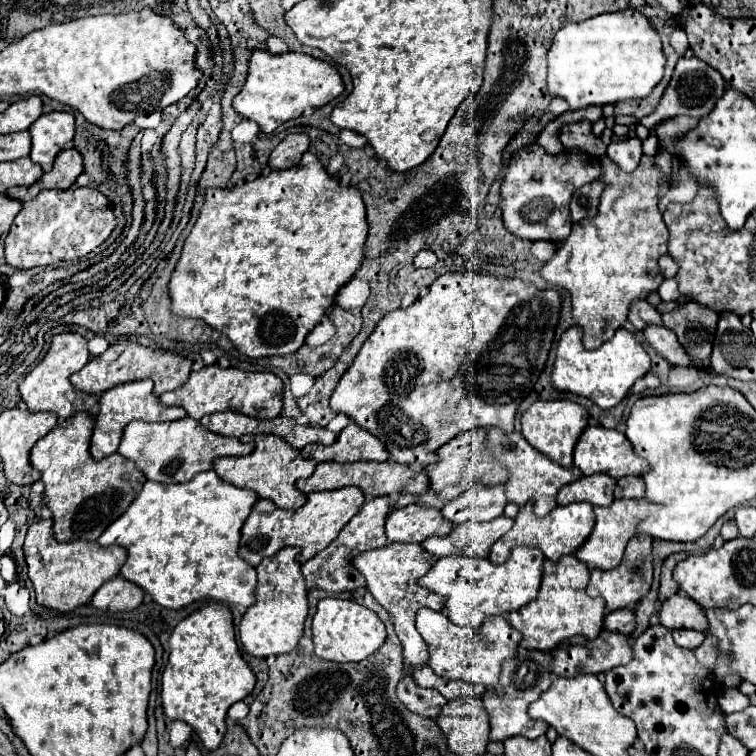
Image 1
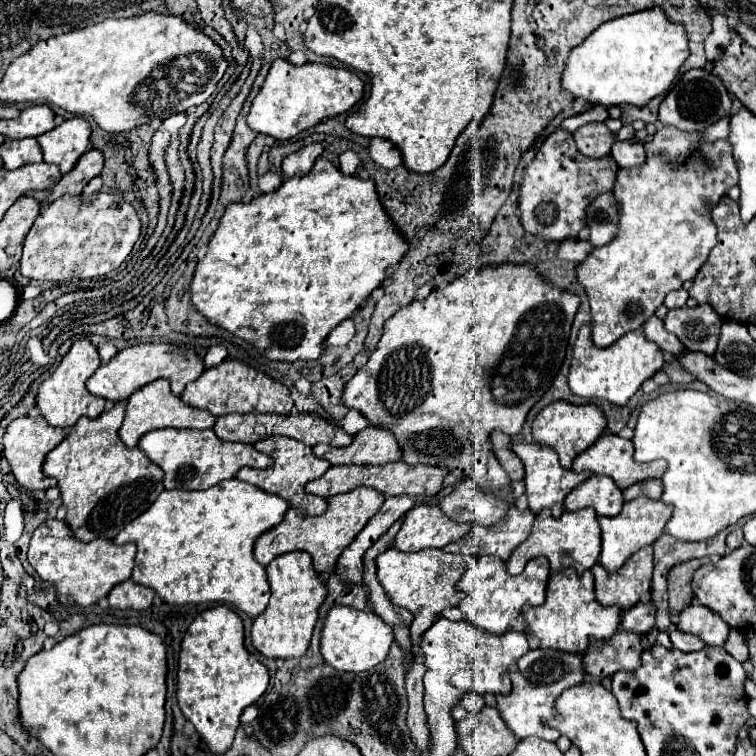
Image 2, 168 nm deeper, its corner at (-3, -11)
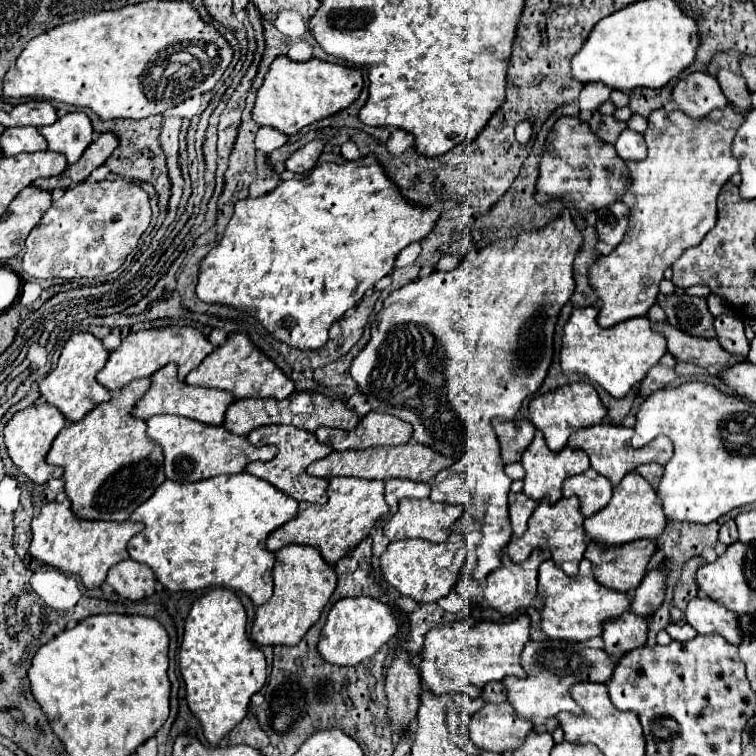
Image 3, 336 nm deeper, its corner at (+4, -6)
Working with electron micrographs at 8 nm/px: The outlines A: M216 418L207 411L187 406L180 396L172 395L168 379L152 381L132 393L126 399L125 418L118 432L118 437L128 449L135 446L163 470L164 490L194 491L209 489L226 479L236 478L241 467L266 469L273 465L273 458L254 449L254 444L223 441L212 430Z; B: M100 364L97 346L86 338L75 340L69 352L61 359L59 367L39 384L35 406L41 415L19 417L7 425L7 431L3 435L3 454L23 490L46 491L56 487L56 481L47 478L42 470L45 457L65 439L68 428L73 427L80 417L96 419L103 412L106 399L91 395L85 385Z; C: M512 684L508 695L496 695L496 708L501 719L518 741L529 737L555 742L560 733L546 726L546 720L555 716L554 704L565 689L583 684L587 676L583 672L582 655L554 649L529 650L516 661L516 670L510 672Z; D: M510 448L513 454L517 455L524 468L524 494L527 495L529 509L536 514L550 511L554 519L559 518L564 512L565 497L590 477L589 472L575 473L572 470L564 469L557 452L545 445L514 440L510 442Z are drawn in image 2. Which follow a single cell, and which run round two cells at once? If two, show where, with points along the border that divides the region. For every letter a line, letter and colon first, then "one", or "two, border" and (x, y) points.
A: two, border (211, 428), (156, 428), (145, 432), (138, 439), (136, 445)
B: two, border (40, 416), (53, 426), (60, 426), (67, 430)
C: one
D: one

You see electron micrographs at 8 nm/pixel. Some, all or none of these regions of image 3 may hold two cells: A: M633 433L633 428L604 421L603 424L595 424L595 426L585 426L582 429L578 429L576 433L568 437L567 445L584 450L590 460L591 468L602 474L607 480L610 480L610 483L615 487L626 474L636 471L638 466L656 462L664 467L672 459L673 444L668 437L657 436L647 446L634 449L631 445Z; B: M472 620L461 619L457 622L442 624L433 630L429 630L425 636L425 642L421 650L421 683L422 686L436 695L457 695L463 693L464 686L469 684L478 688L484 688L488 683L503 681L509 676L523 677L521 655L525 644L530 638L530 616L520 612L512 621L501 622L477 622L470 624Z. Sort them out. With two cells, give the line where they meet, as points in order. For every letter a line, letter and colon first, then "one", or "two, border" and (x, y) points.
A: one
B: one

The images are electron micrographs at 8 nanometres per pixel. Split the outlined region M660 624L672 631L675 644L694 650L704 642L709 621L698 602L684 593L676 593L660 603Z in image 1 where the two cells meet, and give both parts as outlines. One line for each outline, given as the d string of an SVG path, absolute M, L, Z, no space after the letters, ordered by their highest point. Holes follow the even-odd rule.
M676 593L660 603L660 624L668 630L690 629L707 633L709 621L698 602L684 593Z
M680 629L672 631L675 644L682 648L694 650L699 648L704 642L705 633L690 629Z

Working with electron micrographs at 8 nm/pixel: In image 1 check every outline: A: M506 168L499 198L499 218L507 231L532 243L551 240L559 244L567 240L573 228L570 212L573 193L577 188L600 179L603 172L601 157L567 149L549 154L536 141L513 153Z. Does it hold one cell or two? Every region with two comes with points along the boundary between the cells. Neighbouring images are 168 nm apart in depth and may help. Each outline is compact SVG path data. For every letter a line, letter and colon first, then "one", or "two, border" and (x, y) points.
A: one

